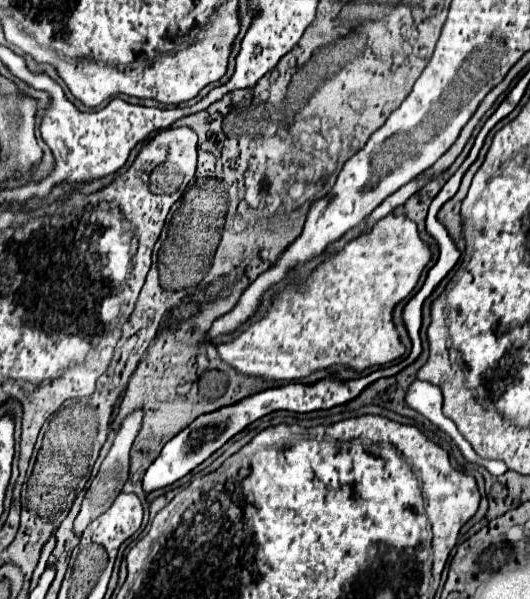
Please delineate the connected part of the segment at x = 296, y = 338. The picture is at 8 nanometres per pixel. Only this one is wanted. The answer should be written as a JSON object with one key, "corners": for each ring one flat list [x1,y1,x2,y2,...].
{"corners":[[390,214,388,218,376,222,370,232,362,232,342,250,336,250,330,258,316,266,306,282,288,284,280,290,262,320,246,328,234,340,216,346,220,360,242,376,260,378,264,382,292,382,322,368,330,372,344,366,354,372,364,372,370,366,388,364,404,354,404,344,400,342,392,320,394,308,414,290,430,258,430,246,418,236,416,224,402,214]]}

